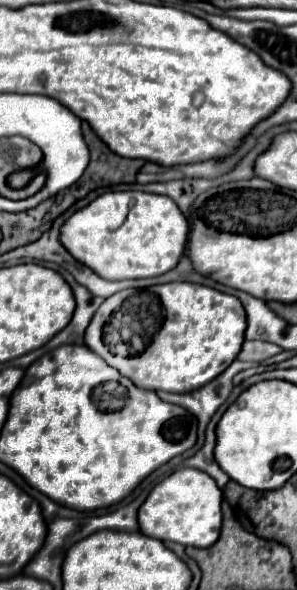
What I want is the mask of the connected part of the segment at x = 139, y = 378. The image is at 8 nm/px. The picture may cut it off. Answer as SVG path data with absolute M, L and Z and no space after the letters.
M165 283L147 289L125 289L105 299L85 331L85 345L129 377L141 389L189 393L219 377L241 351L245 341L245 309L235 295L197 283Z

